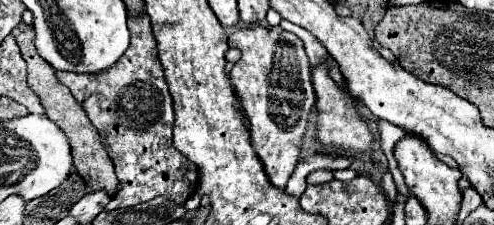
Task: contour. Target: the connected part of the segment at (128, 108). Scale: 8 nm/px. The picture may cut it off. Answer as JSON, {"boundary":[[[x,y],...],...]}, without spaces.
{"boundary":[[[129,17],[129,31],[131,45],[111,69],[95,75],[57,73],[57,77],[87,111],[115,165],[121,187],[105,209],[131,207],[159,195],[169,195],[171,201],[183,205],[195,193],[199,173],[197,167],[171,145],[171,97],[157,59],[149,17]]]}

